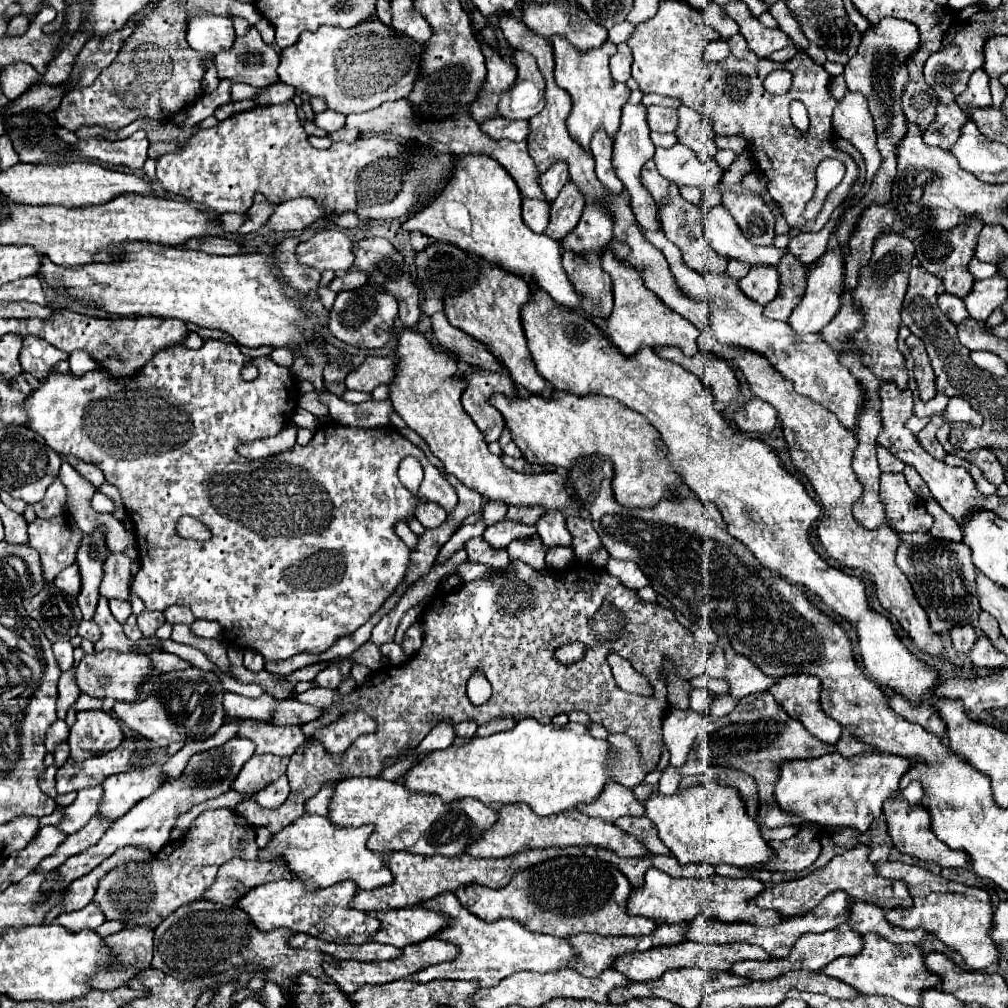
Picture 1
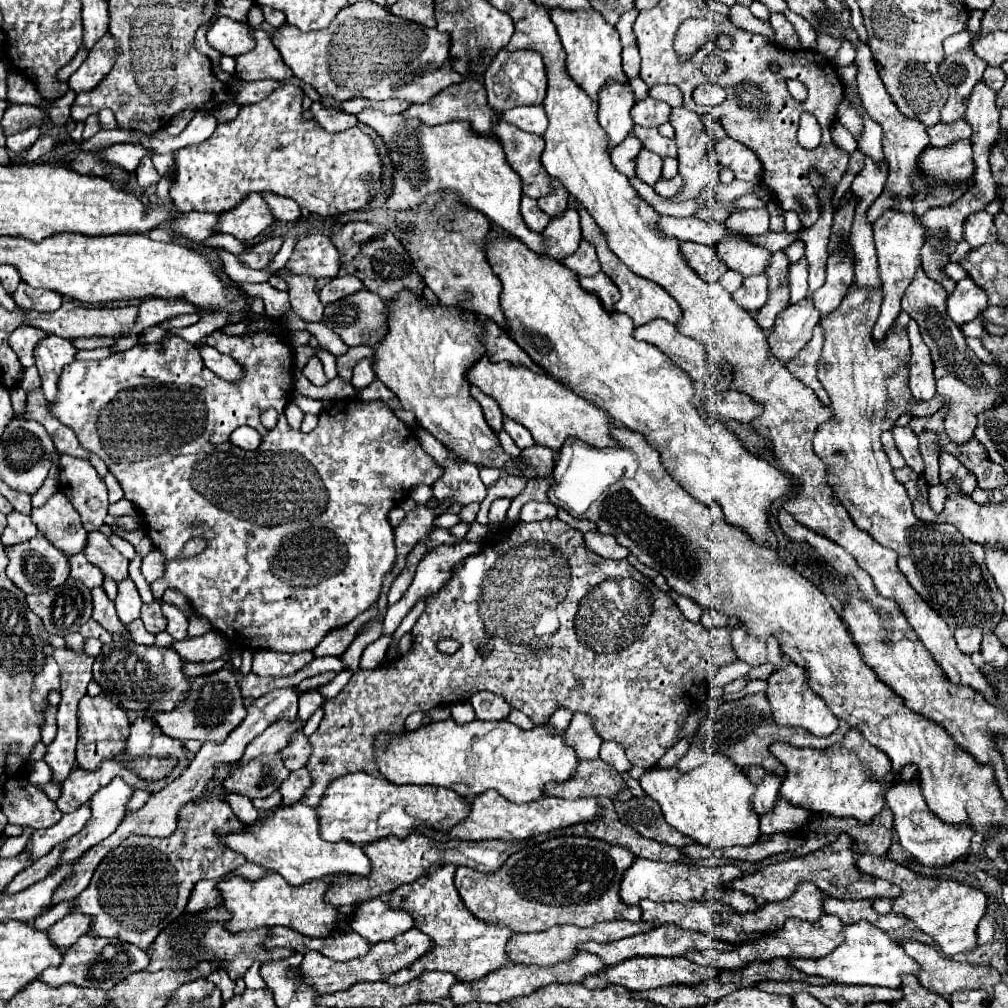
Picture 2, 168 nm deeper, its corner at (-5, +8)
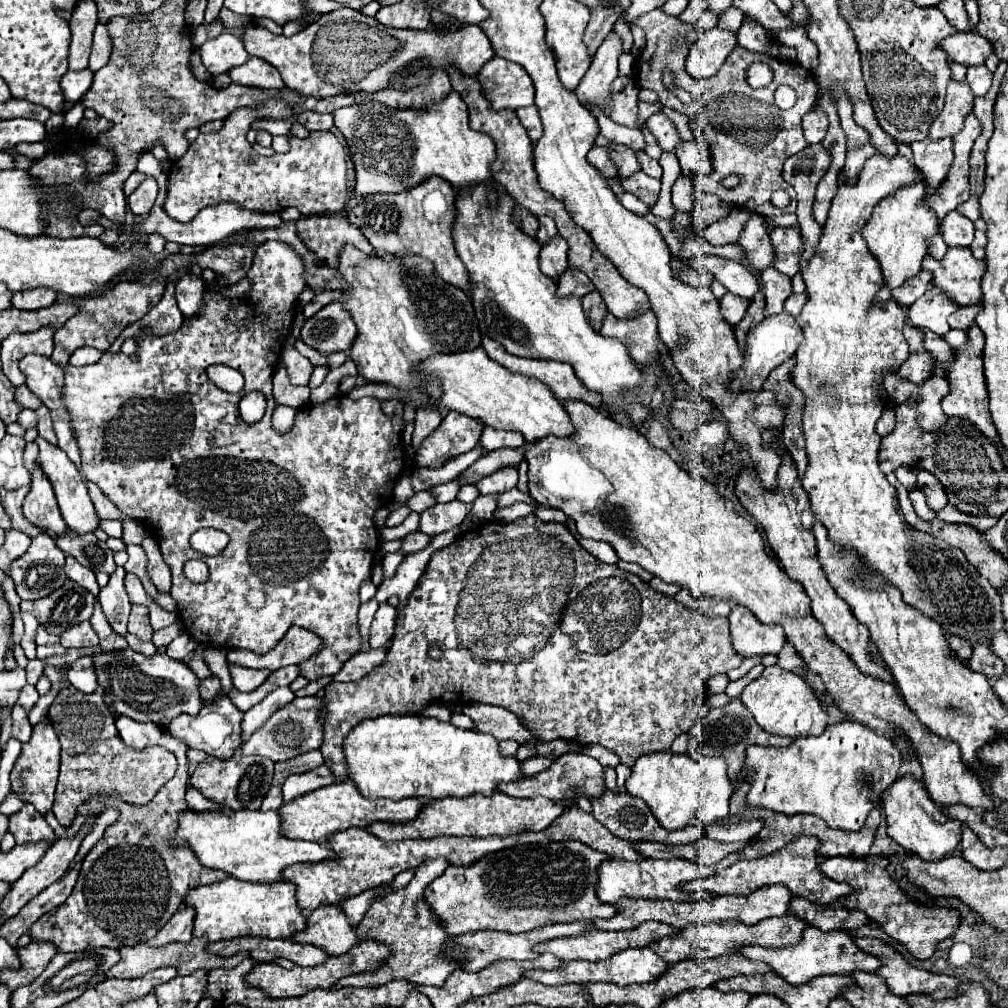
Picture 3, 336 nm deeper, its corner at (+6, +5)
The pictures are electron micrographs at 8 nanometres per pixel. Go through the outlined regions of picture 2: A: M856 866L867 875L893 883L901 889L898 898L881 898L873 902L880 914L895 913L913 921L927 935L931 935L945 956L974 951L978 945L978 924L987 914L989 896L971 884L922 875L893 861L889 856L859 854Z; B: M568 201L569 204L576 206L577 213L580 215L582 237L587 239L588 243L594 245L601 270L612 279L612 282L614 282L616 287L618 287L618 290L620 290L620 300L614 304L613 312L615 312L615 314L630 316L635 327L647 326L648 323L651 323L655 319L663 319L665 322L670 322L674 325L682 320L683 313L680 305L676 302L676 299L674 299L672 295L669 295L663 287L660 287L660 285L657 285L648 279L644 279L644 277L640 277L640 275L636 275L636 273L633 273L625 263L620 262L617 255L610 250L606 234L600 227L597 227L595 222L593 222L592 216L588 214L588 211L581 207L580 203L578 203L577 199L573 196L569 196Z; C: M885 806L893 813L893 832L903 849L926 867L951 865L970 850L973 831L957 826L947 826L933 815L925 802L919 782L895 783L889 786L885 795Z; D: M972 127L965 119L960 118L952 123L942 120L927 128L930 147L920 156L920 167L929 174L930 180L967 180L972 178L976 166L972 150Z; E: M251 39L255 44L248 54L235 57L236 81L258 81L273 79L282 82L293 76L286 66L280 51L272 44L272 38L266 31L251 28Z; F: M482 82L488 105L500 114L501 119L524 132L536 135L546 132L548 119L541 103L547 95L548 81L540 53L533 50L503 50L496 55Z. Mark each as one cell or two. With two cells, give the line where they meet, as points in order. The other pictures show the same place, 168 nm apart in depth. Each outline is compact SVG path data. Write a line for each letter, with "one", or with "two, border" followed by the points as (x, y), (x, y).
A: one
B: one
C: one
D: two, border (970, 138), (958, 138), (944, 146), (930, 146)
E: one
F: two, border (540, 105), (518, 105), (508, 108), (500, 115)

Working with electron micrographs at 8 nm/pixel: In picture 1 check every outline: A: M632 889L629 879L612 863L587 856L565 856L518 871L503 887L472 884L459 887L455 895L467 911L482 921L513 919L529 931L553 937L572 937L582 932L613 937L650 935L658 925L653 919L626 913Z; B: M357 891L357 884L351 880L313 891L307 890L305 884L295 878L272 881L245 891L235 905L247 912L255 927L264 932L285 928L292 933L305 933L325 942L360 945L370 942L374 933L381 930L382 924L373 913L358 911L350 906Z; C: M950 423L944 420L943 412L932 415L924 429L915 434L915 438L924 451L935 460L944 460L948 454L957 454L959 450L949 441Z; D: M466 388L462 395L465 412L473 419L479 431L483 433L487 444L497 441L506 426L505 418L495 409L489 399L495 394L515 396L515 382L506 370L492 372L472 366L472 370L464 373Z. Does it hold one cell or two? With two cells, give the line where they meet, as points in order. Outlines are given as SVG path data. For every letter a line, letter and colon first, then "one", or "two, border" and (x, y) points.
A: one
B: one
C: two, border (945, 423), (936, 431), (935, 437), (948, 453)
D: one

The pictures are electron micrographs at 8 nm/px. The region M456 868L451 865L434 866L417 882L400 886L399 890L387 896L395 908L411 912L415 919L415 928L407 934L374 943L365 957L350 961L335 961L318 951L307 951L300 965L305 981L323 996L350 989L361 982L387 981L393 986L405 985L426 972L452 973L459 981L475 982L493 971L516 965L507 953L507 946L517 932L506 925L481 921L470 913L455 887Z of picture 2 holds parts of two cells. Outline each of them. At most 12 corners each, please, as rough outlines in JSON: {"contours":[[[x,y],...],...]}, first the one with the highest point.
{"contours":[[[456,866],[387,896],[435,947],[388,977],[475,982],[516,965],[514,929],[474,917]],[[412,928],[365,957],[303,954],[300,971],[320,996],[387,981],[435,943]]]}

